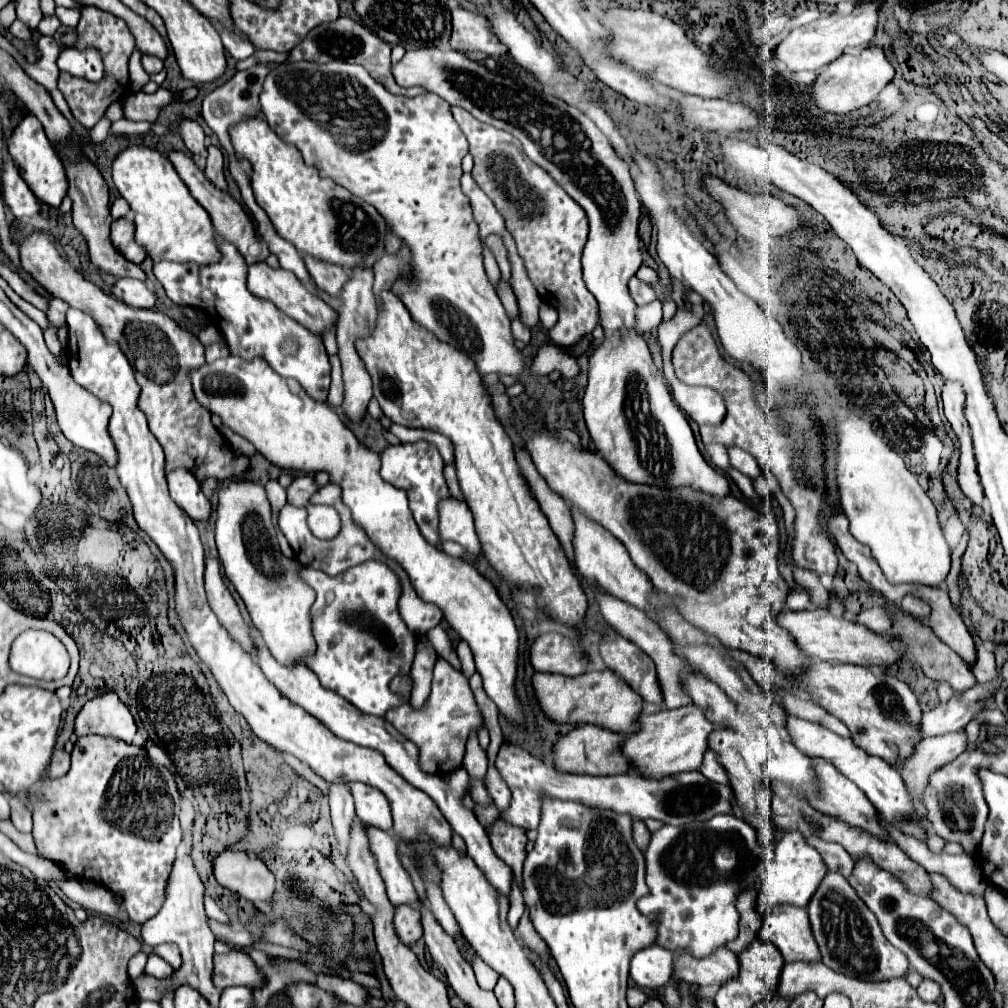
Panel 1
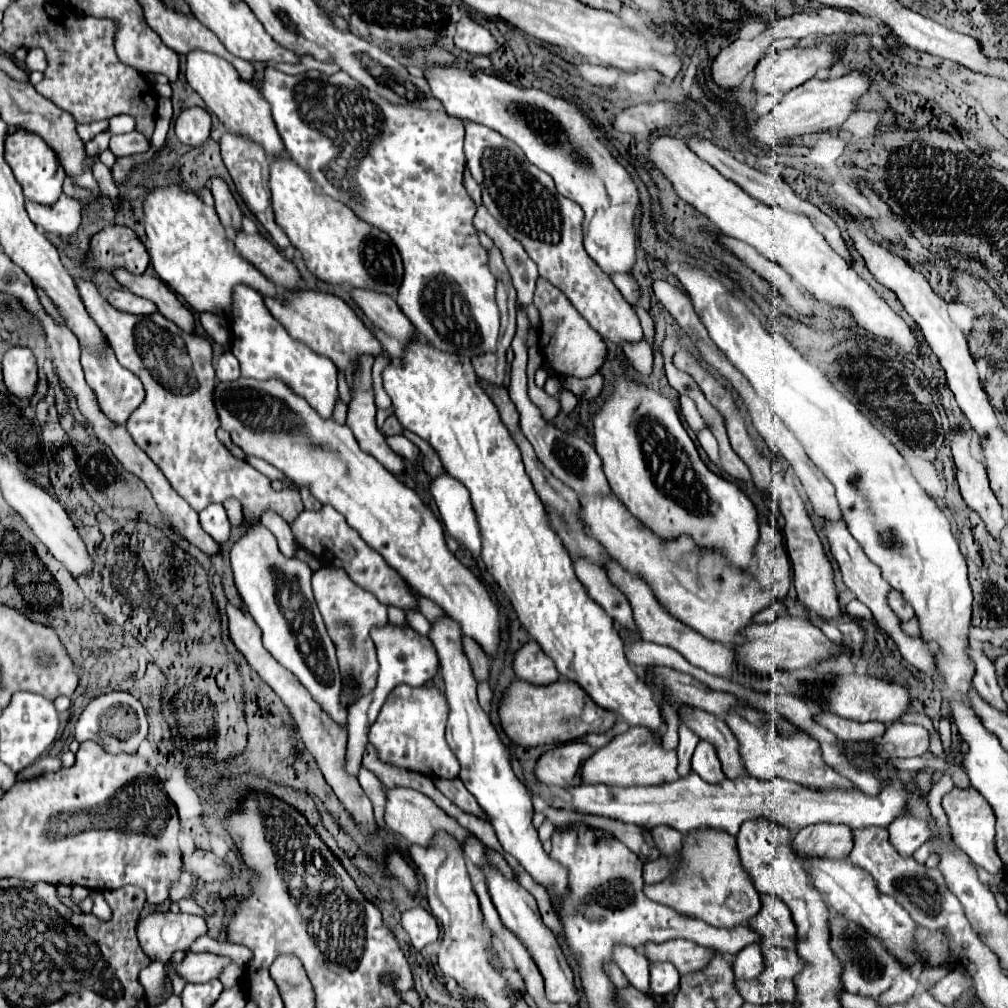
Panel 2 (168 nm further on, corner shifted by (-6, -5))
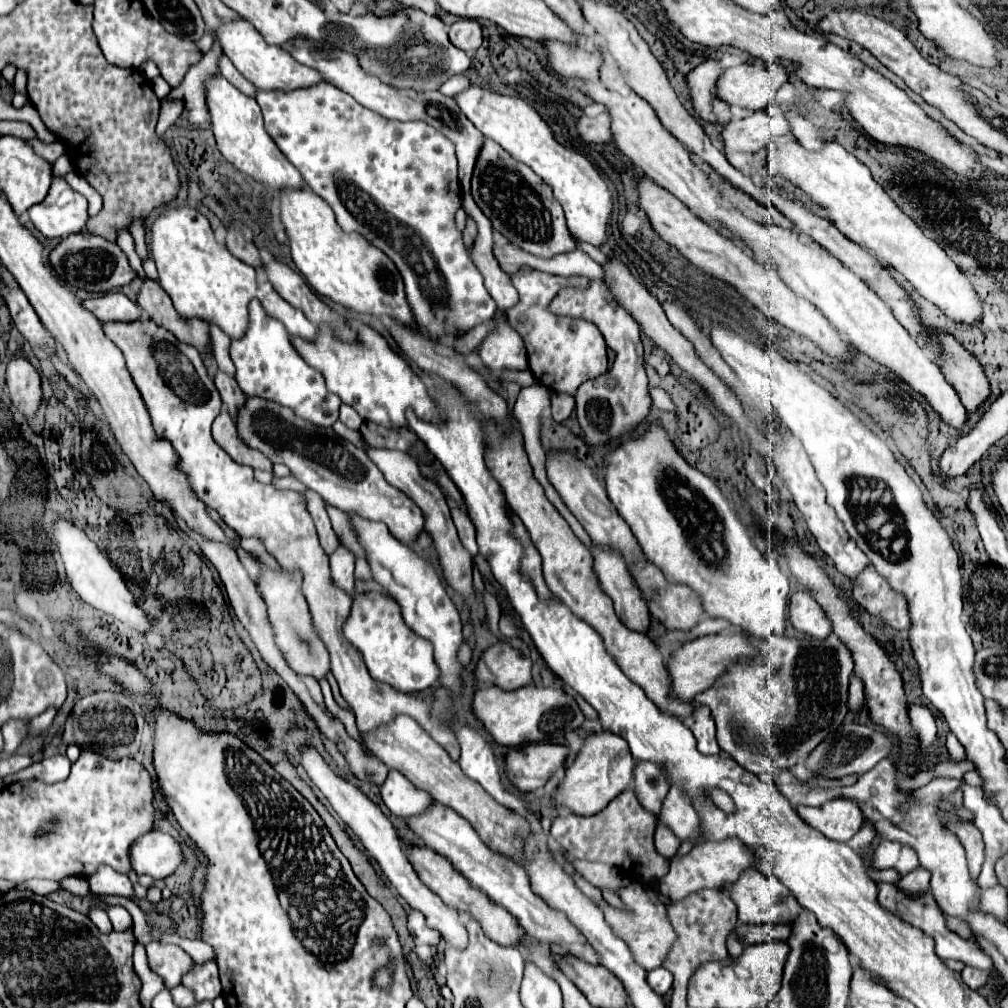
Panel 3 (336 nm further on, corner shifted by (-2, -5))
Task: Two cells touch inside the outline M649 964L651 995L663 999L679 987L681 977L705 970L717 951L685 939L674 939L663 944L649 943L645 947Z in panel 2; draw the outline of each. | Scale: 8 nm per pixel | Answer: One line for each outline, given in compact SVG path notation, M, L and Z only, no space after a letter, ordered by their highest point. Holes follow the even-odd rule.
M674 939L663 944L649 943L645 958L650 962L671 962L681 977L705 970L717 951L685 939Z
M651 962L649 975L650 994L658 999L663 999L668 993L677 990L681 980L680 973L671 962Z

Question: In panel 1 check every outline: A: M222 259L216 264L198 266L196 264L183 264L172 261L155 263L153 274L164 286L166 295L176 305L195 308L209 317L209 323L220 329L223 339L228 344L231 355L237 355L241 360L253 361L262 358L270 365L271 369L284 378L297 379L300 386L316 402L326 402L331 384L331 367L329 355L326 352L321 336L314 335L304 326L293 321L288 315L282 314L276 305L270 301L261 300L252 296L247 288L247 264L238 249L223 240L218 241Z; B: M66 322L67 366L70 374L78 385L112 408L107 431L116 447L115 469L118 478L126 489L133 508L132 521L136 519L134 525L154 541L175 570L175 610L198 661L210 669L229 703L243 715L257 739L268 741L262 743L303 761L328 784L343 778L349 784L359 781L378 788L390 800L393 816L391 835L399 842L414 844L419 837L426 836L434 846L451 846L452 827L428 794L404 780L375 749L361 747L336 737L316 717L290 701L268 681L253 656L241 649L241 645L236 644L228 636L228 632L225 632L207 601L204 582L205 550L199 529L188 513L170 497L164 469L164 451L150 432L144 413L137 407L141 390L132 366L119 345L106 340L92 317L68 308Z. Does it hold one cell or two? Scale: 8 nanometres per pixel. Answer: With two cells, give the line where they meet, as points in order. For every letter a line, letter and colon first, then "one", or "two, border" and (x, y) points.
A: one
B: one

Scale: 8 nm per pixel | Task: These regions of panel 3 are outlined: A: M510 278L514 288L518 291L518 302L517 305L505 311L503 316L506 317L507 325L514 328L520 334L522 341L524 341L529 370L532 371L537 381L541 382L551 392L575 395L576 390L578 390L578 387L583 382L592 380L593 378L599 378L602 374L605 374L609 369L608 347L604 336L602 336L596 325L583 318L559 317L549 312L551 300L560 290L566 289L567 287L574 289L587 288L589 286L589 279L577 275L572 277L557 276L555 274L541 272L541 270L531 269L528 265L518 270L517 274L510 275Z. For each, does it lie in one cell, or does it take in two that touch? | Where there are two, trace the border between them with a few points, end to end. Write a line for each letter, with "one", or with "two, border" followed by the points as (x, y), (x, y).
A: one

